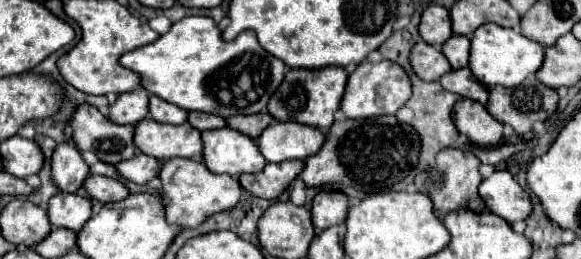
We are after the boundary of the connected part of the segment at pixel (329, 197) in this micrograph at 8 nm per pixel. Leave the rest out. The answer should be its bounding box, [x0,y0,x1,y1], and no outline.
[312,190,348,232]

